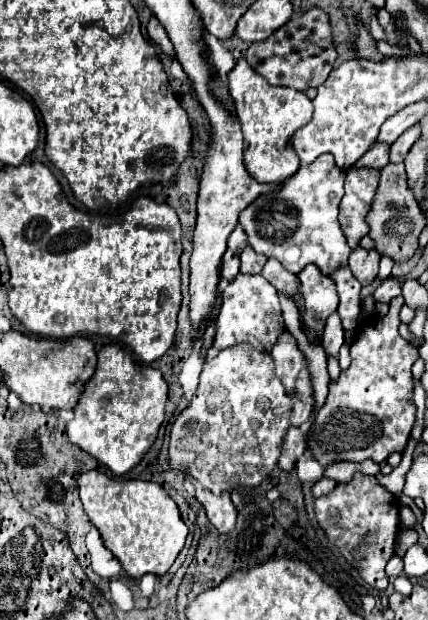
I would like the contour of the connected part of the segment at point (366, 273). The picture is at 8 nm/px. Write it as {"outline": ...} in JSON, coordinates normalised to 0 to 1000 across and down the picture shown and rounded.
{"outline":[[[843,397],[815,410],[815,432],[848,461],[857,461],[876,452],[881,432],[886,432],[886,416],[890,416],[890,410],[881,403],[853,403]]]}

